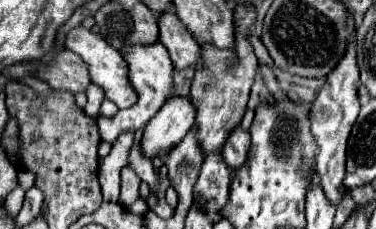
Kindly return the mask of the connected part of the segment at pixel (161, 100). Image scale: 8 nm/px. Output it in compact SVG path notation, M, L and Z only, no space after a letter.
M157 44L157 46L133 46L133 50L121 50L125 58L129 58L129 79L138 93L137 102L130 108L119 110L113 117L99 117L97 125L101 139L113 143L120 134L126 131L135 132L143 128L148 121L159 111L161 106L173 98L173 62L169 58L169 52Z

